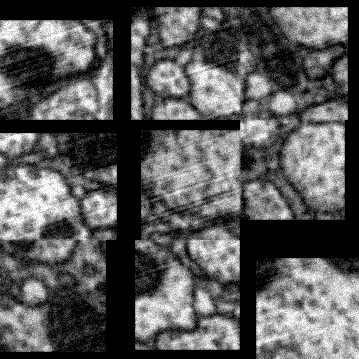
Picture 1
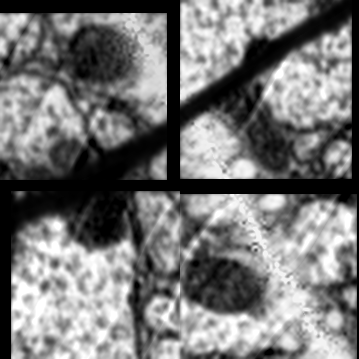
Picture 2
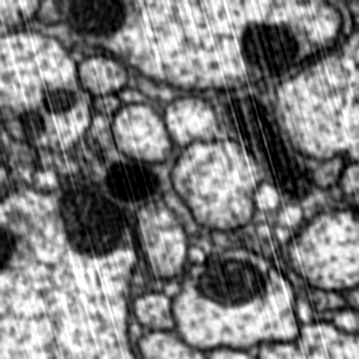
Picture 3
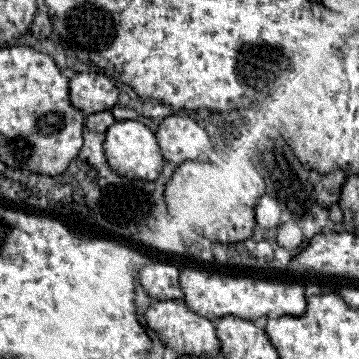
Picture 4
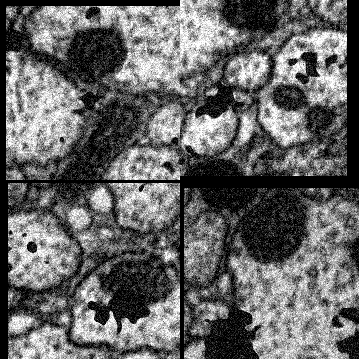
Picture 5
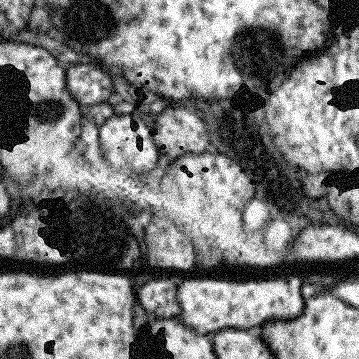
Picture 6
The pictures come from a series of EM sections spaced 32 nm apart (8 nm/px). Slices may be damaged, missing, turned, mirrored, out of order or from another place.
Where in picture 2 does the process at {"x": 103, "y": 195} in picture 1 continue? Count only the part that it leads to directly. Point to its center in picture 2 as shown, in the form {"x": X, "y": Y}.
{"x": 108, "y": 129}

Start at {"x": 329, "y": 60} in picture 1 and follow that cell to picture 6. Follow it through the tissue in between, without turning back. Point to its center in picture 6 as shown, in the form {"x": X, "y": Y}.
{"x": 315, "y": 186}

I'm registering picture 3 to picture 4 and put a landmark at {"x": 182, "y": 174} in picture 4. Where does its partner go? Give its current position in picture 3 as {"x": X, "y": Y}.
{"x": 188, "y": 154}

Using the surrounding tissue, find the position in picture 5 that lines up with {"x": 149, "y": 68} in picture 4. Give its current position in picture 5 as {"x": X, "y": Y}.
{"x": 190, "y": 45}

